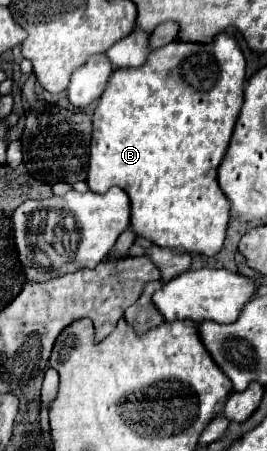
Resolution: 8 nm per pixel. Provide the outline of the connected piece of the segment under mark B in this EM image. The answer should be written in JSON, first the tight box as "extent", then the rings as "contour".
{"extent":[87,33,245,255],"contour":[[[221,33],[213,43],[169,43],[149,53],[141,67],[115,69],[93,113],[87,185],[93,193],[121,187],[131,199],[131,229],[157,247],[215,255],[225,239],[229,201],[217,185],[217,167],[229,145],[243,105],[245,57],[233,37]]]}

